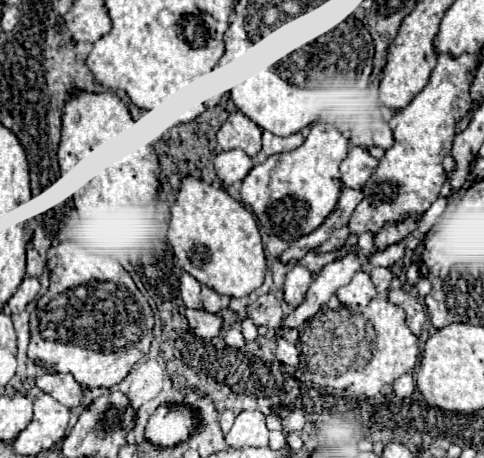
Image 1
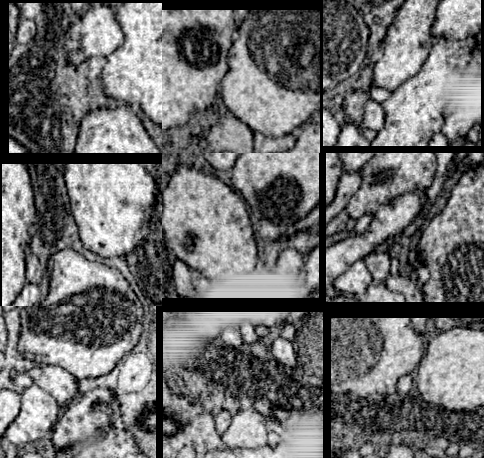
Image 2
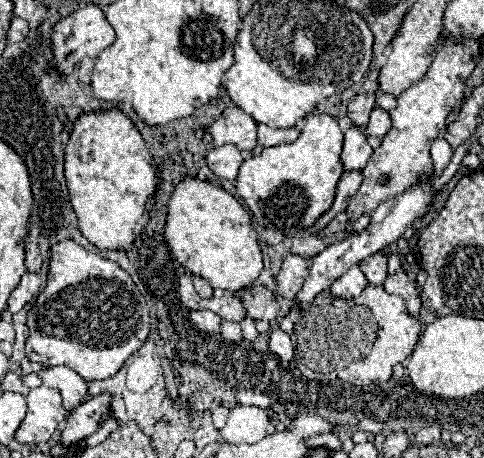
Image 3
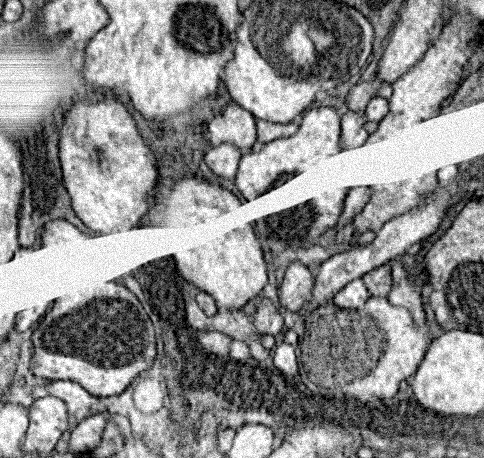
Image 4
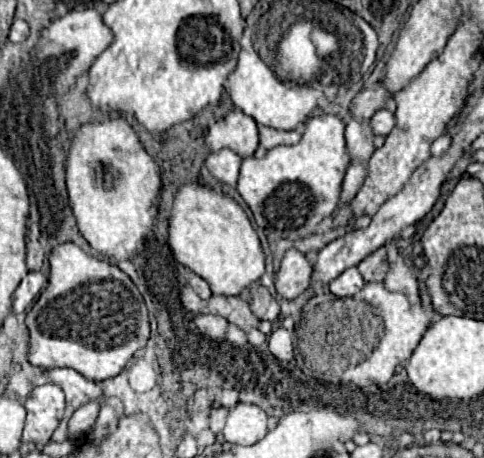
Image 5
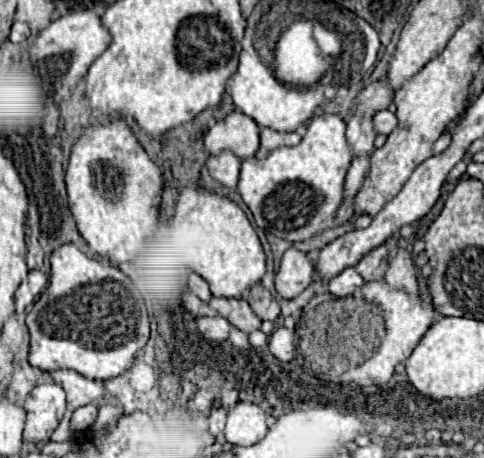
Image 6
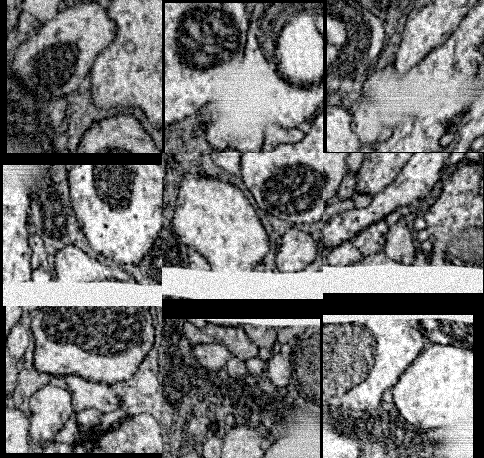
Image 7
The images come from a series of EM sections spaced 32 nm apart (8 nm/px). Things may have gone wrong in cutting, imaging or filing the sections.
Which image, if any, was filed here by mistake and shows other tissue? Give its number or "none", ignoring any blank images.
none

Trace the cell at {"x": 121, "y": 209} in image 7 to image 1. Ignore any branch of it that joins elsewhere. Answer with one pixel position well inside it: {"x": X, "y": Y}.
{"x": 115, "y": 182}

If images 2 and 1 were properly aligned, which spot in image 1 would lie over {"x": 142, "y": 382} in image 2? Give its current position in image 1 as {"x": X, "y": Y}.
{"x": 154, "y": 392}

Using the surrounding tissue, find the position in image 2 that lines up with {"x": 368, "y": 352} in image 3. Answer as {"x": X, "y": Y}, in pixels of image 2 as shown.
{"x": 376, "y": 364}

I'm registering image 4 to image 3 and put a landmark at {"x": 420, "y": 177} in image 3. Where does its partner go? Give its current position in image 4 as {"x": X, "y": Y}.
{"x": 427, "y": 200}

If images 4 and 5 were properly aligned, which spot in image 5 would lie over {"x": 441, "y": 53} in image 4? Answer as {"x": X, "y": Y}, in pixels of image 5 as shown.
{"x": 445, "y": 66}

